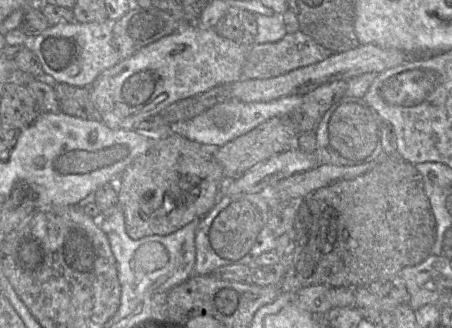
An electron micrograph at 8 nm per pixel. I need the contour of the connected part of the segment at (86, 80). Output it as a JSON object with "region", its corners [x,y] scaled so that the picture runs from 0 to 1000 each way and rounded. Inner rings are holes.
{"region":[[[173,64],[111,76],[80,113],[66,113],[55,143],[66,146],[84,174],[102,229],[126,253],[173,265],[199,265],[232,213],[268,186],[252,137],[250,67],[179,70]]]}

